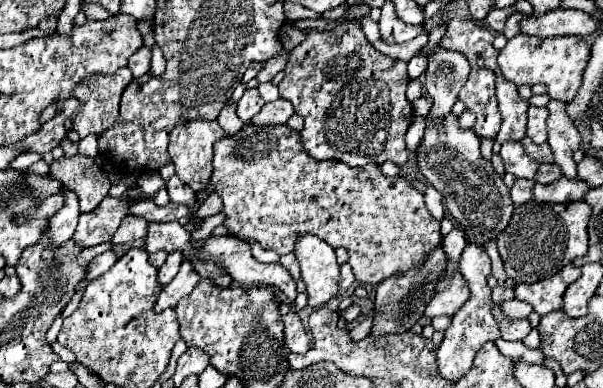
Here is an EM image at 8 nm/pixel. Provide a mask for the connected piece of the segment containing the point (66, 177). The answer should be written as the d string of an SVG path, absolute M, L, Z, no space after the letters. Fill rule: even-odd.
M84 155L62 157L54 161L50 165L50 177L68 189L74 189L82 213L96 209L110 189L106 173L94 163L94 159Z

